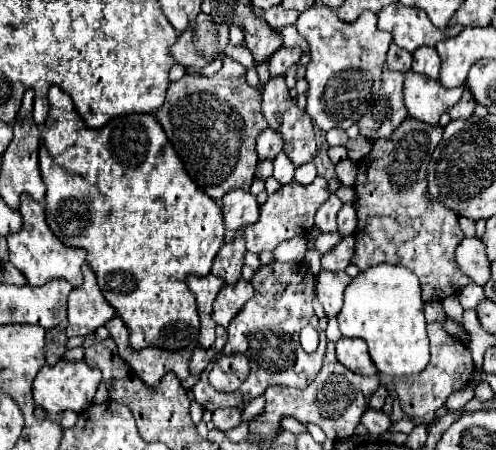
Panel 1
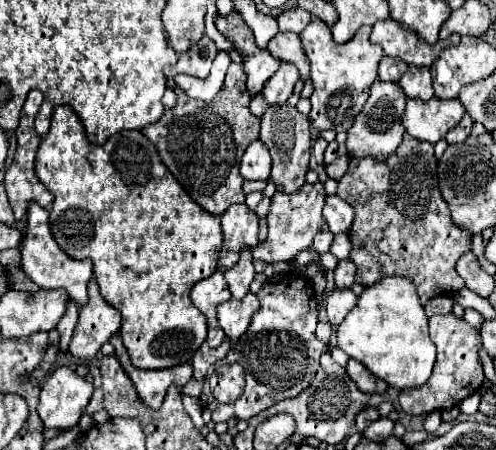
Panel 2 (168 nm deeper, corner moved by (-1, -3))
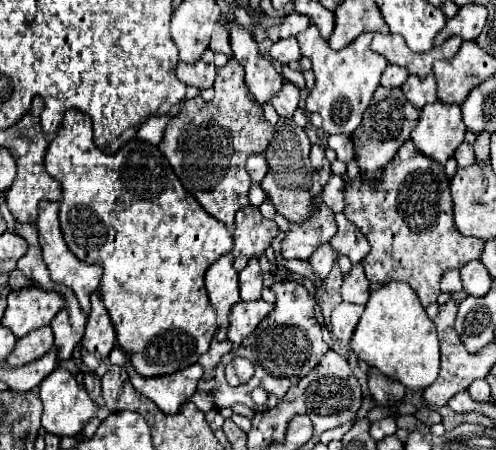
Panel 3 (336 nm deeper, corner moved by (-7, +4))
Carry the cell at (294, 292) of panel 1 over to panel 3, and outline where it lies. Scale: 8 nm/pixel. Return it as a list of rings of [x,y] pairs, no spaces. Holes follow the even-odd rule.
[[[292,280],[276,282],[272,286],[272,290],[276,292],[276,306],[274,306],[272,314],[268,314],[258,324],[256,332],[252,336],[248,336],[248,340],[244,340],[244,344],[238,350],[234,350],[222,358],[222,364],[228,364],[234,356],[248,358],[254,364],[256,374],[252,376],[250,382],[234,386],[234,388],[230,384],[226,384],[224,376],[220,376],[216,380],[216,388],[212,390],[216,408],[226,408],[226,406],[234,406],[236,402],[242,402],[242,404],[250,406],[252,410],[258,410],[258,406],[250,398],[250,392],[258,386],[262,386],[268,392],[268,400],[264,404],[264,408],[274,408],[278,404],[278,400],[288,392],[288,388],[292,384],[296,384],[296,380],[300,380],[300,376],[306,376],[312,368],[316,368],[320,358],[328,352],[328,344],[322,340],[322,328],[314,320],[316,304],[310,298],[308,290],[302,284],[292,282]]]

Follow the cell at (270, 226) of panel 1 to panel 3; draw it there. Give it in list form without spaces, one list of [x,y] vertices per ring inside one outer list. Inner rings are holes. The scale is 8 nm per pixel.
[[[314,198],[318,210],[304,224],[290,224],[290,232],[282,240],[282,256],[286,260],[308,260],[320,244],[326,244],[336,234],[334,214],[324,208],[320,198]]]

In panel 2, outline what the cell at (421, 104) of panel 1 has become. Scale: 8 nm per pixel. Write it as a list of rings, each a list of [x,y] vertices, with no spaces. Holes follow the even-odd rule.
[[[432,97],[430,101],[408,99],[402,123],[414,139],[436,143],[448,133],[448,129],[458,125],[462,115],[464,107],[458,99],[450,101],[438,97]]]

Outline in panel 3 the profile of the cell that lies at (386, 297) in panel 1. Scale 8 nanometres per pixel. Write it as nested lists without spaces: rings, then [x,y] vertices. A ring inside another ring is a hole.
[[[388,282],[370,294],[350,348],[370,368],[380,370],[408,390],[424,390],[438,378],[440,352],[436,326],[428,318],[420,300],[416,300],[416,292],[404,282]]]

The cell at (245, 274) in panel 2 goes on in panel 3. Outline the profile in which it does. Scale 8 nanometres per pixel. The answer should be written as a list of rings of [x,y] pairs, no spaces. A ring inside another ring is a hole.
[[[250,260],[248,266],[240,272],[240,298],[244,302],[252,302],[252,300],[260,300],[262,296],[262,270],[258,260]]]

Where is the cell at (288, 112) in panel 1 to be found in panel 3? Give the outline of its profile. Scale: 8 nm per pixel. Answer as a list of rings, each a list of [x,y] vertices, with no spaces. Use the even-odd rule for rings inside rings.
[[[278,120],[272,144],[264,152],[264,156],[268,160],[268,174],[264,176],[260,186],[262,186],[264,194],[268,196],[268,200],[274,204],[274,208],[288,222],[296,222],[296,224],[302,224],[310,218],[310,214],[314,210],[312,208],[314,198],[320,196],[320,192],[322,192],[320,176],[312,168],[308,154],[310,154],[310,140],[308,140],[304,128],[298,128],[294,124],[294,120]]]

